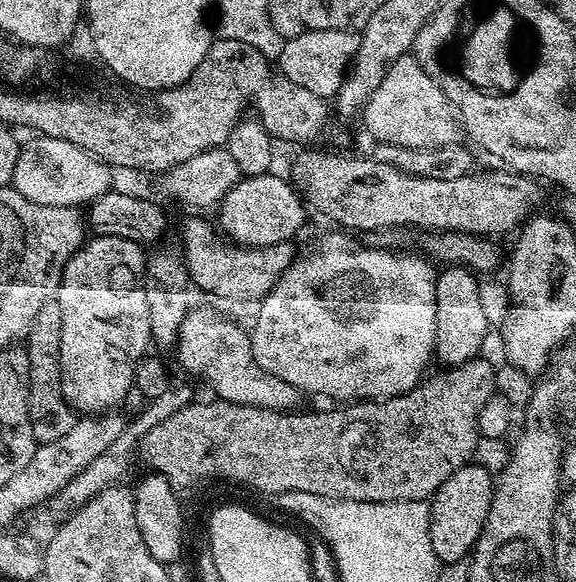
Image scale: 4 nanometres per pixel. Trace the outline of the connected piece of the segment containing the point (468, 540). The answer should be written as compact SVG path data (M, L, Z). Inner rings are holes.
M468 463L462 465L441 487L437 487L435 496L430 498L431 518L429 519L429 539L433 543L433 551L441 563L450 563L453 561L462 561L474 550L477 539L485 527L485 519L489 515L491 506L491 494L493 492L493 473L490 473L483 465Z

